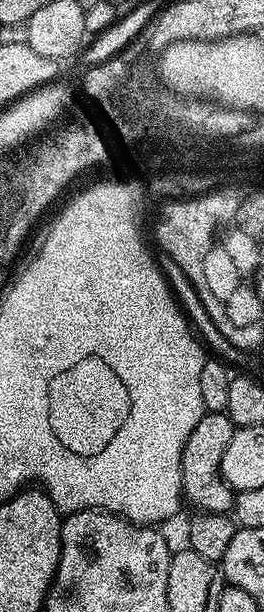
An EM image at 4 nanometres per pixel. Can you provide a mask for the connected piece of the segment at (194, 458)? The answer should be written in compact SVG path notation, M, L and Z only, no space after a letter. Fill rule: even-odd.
M206 412L200 422L196 422L196 430L192 430L192 434L188 434L184 442L180 458L182 495L198 512L226 514L233 509L235 493L222 479L222 459L224 450L228 450L228 442L232 442L235 427L225 412Z

